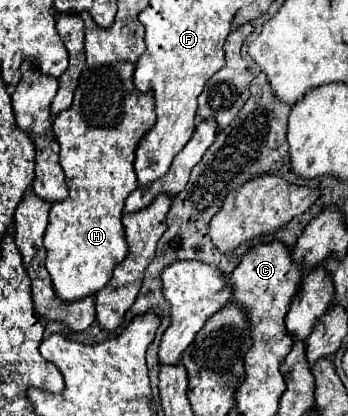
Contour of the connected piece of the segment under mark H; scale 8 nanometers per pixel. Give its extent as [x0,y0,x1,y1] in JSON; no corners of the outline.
[44,63,156,301]

